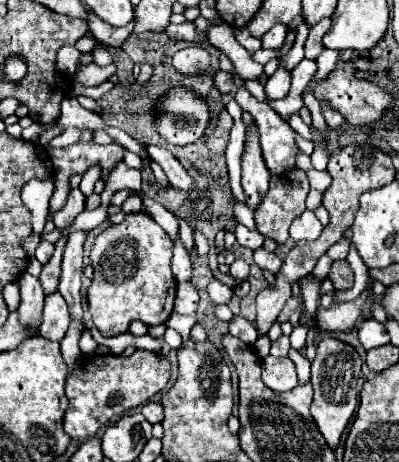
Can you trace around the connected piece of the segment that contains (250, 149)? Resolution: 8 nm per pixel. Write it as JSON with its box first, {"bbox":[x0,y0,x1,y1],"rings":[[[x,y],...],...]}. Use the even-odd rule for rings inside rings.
{"bbox":[241,128,271,212],"rings":[[[251,128],[251,132],[247,132],[241,166],[243,166],[241,186],[243,186],[245,198],[247,198],[245,204],[249,210],[255,212],[259,208],[259,204],[263,202],[263,198],[267,196],[269,180],[271,180],[271,174],[267,172],[267,166],[263,164],[263,158],[259,152],[257,128]]]}

